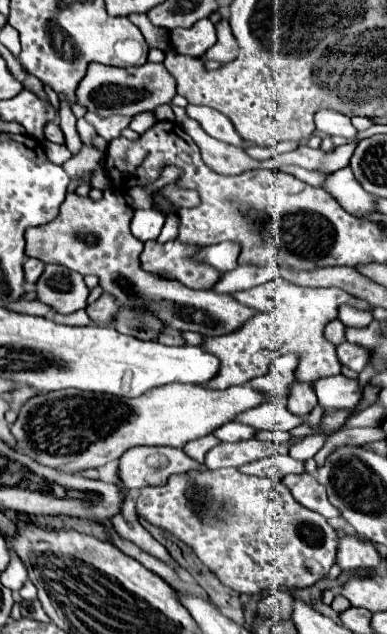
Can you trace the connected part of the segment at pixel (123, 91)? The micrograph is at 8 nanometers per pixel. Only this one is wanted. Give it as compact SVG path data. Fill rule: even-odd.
M90 63L84 79L76 89L76 103L96 113L98 117L124 115L132 117L140 111L154 111L162 103L170 103L176 95L174 77L162 63L144 63L140 67L106 67L102 63Z

